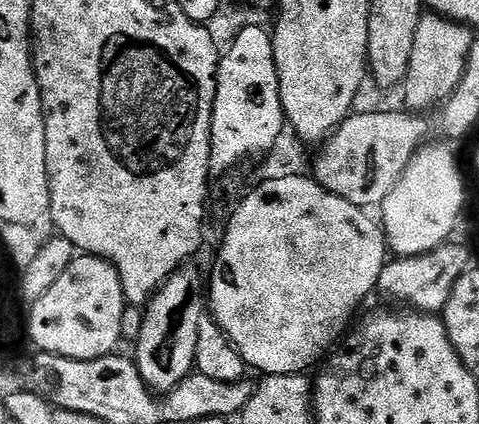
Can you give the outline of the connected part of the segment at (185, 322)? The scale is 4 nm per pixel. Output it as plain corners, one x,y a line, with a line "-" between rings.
193,266
179,268
152,296
144,308
142,334
134,342
136,369
153,393
172,391
196,367
198,326
206,315
206,288

